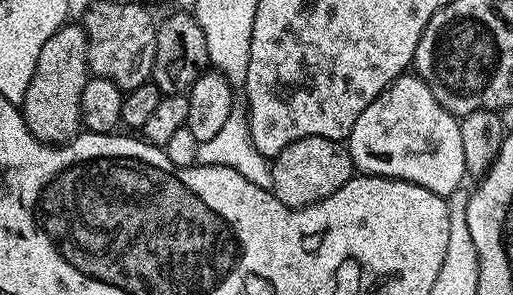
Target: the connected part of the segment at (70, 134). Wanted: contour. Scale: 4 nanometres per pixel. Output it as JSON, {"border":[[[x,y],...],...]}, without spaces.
{"border":[[[74,21],[52,33],[52,37],[44,41],[44,49],[40,49],[40,61],[36,61],[36,73],[32,73],[20,110],[28,129],[41,143],[68,143],[79,134],[82,127],[80,95],[88,78],[87,49],[86,31]]]}

